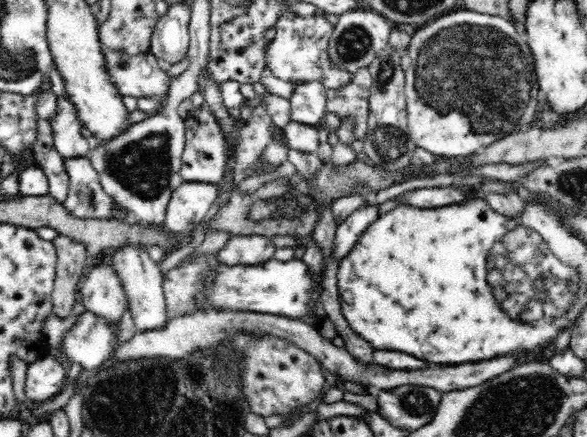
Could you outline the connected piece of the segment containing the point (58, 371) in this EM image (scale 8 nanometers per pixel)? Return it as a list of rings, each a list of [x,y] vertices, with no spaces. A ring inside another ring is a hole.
[[[45,354],[27,364],[24,394],[32,406],[57,395],[65,383],[65,370],[61,361]]]

